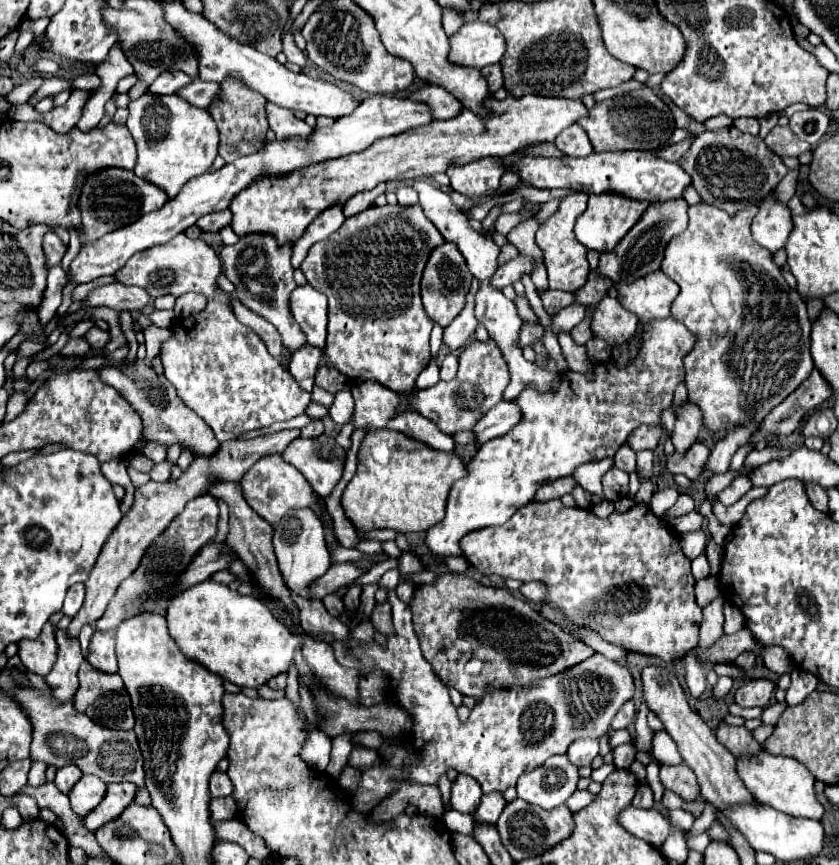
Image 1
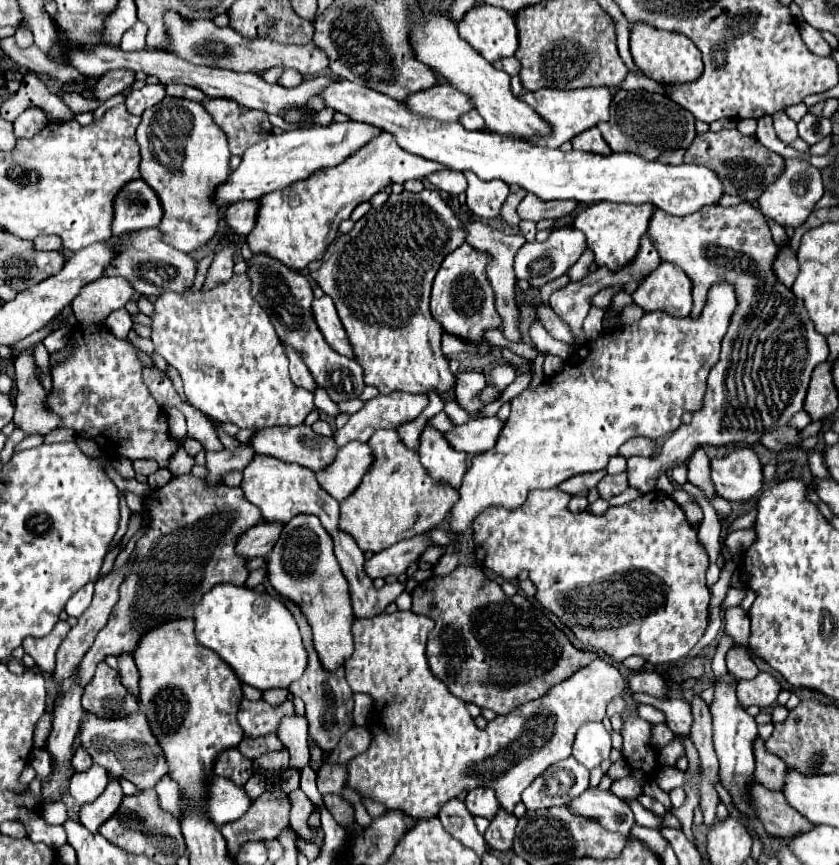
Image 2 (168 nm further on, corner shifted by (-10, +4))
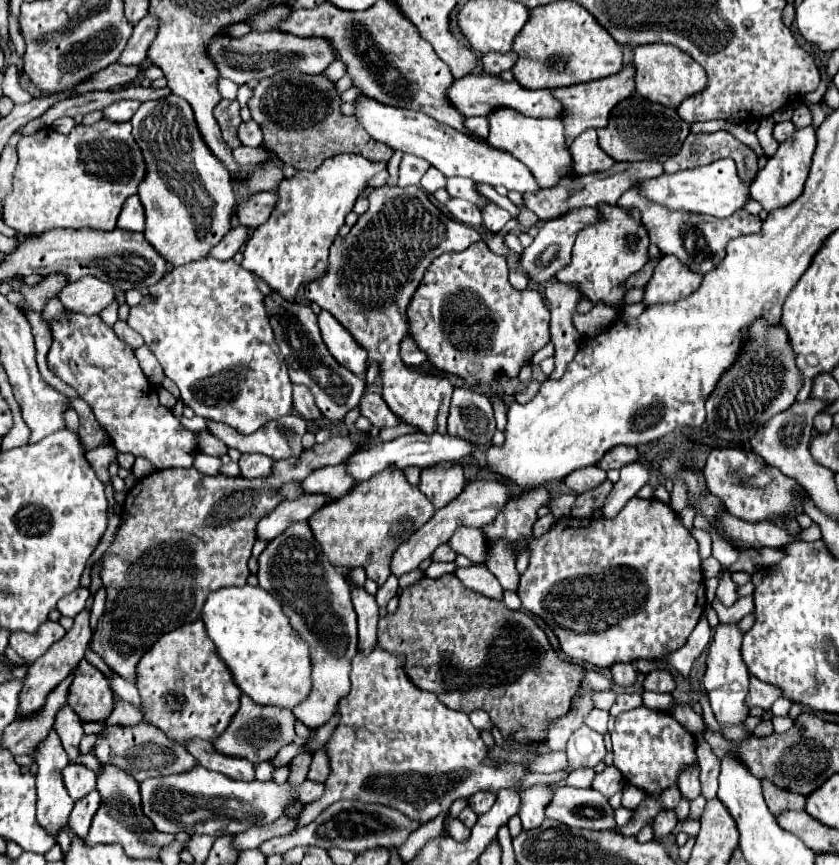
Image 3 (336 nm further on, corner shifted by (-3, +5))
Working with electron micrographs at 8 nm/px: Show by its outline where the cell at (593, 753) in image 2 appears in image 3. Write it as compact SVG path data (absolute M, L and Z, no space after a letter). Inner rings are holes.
M583 725L577 729L569 743L567 743L567 759L569 769L581 769L581 767L595 767L605 757L605 745L603 735Z

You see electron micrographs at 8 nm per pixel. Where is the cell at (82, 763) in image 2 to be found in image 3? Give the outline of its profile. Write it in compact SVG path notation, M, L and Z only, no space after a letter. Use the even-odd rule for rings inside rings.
M63 705L63 709L57 711L53 729L59 735L61 745L63 745L65 753L69 755L69 759L75 759L79 755L79 741L83 737L83 725L81 725L81 719L77 717L77 713L73 713L73 709L69 709L69 705Z

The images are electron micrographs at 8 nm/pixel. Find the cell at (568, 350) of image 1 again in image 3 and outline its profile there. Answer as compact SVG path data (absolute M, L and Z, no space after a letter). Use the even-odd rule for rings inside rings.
M485 241L469 245L459 253L445 253L429 265L415 297L409 301L409 333L417 347L429 357L429 363L463 379L465 385L491 385L499 375L517 377L523 365L531 365L533 355L549 343L549 309L535 289L517 291L507 279L505 257L493 255Z

